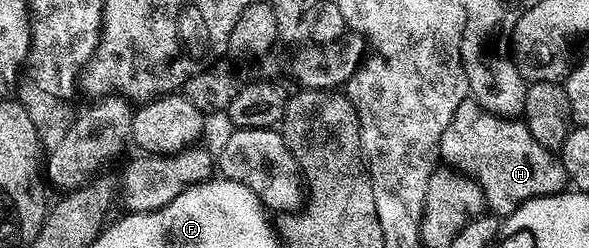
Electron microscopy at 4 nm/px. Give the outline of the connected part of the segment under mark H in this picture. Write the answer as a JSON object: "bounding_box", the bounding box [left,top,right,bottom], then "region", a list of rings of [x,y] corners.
{"bounding_box":[439,96,568,216],"region":[[[470,96],[457,104],[457,112],[453,112],[453,120],[449,120],[449,128],[439,141],[439,157],[446,165],[476,179],[487,206],[499,216],[513,213],[521,203],[534,198],[562,194],[568,185],[562,157],[537,144],[526,122],[490,114]]]}

